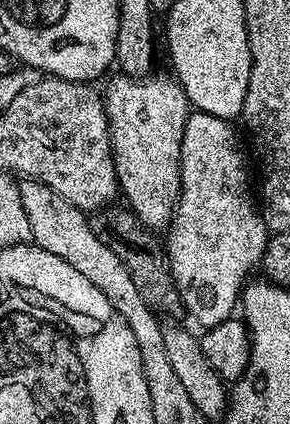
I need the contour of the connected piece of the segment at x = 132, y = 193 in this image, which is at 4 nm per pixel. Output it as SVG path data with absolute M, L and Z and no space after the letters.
M116 74L109 82L108 89L103 89L102 99L108 115L108 138L112 141L112 164L116 168L119 195L128 199L127 207L144 225L153 230L164 230L171 225L176 214L176 203L180 201L182 136L190 115L190 105L184 87L175 75L156 75L133 78Z

